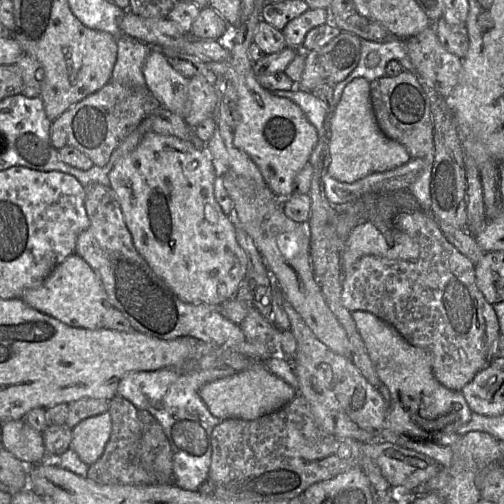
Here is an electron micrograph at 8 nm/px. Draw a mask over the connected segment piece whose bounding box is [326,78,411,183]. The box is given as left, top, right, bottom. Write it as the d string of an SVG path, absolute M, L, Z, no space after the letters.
M355 78L343 90L330 123L330 163L326 173L345 183L354 183L374 172L384 172L407 163L411 157L400 143L388 138L376 121L370 97L370 82Z

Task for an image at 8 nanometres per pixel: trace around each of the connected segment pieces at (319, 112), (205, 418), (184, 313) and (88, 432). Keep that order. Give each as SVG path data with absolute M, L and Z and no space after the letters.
M295 87L292 90L272 91L275 96L287 98L296 103L304 112L309 122L316 128L318 139L327 136L325 119L328 111L325 104L311 92Z
M216 351L204 356L193 371L177 372L165 368L130 373L120 380L117 396L127 399L138 410L148 411L161 424L173 452L176 486L199 492L201 485L209 479L212 433L223 420L210 413L199 395L200 389L207 383L244 371L256 362L233 351Z
M96 183L84 187L84 189L86 192L85 209L89 225L77 238L75 254L82 257L97 273L107 293L111 307L118 309L135 331L162 340L174 340L186 336L193 337L216 348L230 348L246 341L240 324L235 324L226 318L219 307L184 302L154 273L136 250L131 233L125 224L119 202L109 186Z
M109 411L80 421L72 430L71 448L87 465L95 463L103 454L111 434Z

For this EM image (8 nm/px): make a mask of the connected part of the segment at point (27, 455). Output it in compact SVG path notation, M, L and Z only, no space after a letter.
M24 419L2 422L1 441L22 462L38 464L46 454L42 433Z

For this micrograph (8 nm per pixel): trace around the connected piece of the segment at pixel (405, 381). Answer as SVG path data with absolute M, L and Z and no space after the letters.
M356 310L351 315L373 367L390 393L386 436L428 439L453 433L470 420L472 411L461 391L444 387L434 376L433 356L429 350L410 344L395 327L370 312Z

